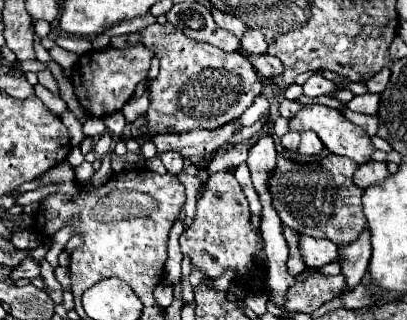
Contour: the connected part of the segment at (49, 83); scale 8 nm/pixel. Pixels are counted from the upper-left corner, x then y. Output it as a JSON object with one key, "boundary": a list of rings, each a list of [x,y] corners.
{"boundary":[[[43,70],[37,73],[38,81],[44,87],[47,87],[53,94],[60,96],[57,82],[49,70]]]}

